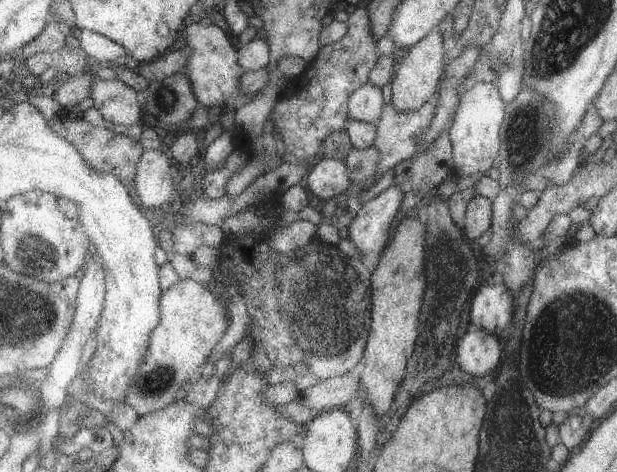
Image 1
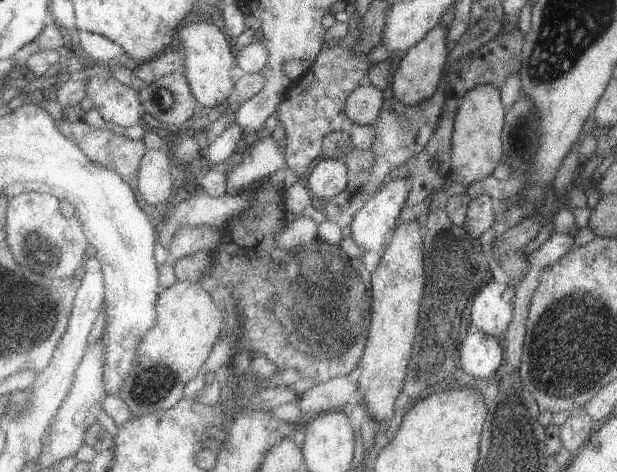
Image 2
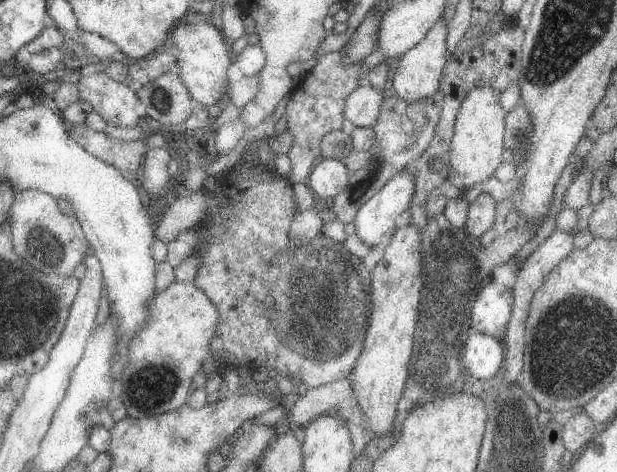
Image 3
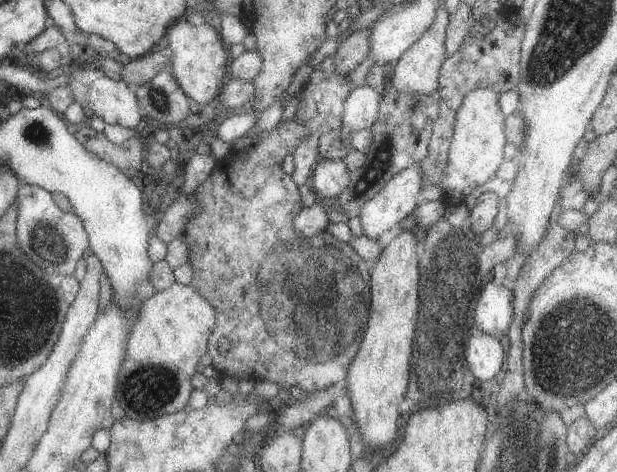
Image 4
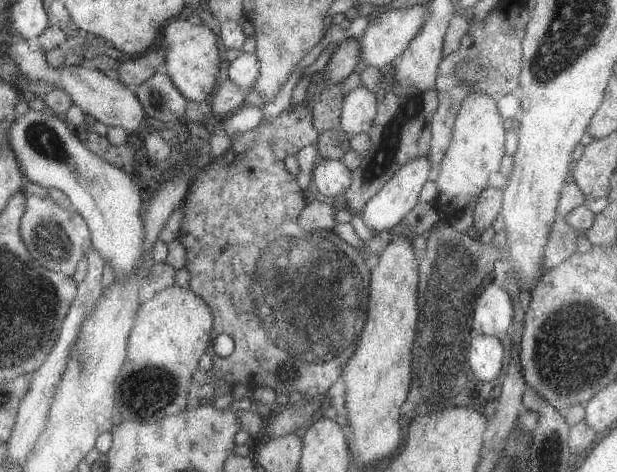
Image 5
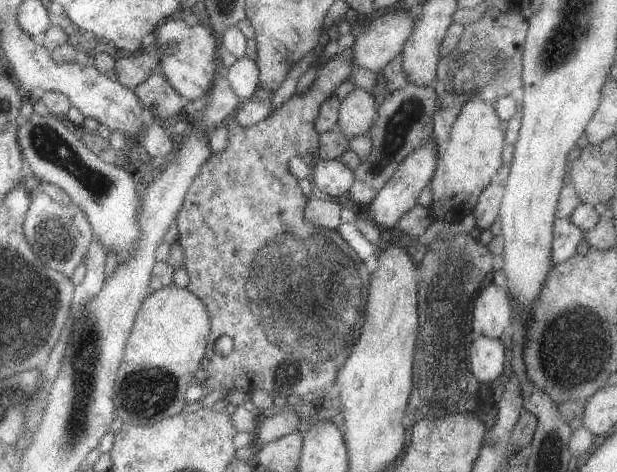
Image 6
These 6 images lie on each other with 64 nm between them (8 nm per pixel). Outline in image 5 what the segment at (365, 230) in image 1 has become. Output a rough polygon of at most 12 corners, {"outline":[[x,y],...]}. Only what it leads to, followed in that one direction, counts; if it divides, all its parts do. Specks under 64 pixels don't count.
{"outline":[[429,160],[401,166],[361,208],[363,224],[389,232],[419,204]]}

